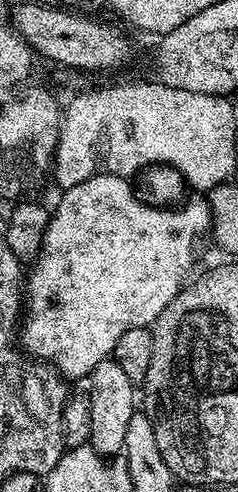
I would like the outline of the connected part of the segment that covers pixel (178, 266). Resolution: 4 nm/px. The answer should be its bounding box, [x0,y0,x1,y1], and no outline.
[20,171,213,379]

